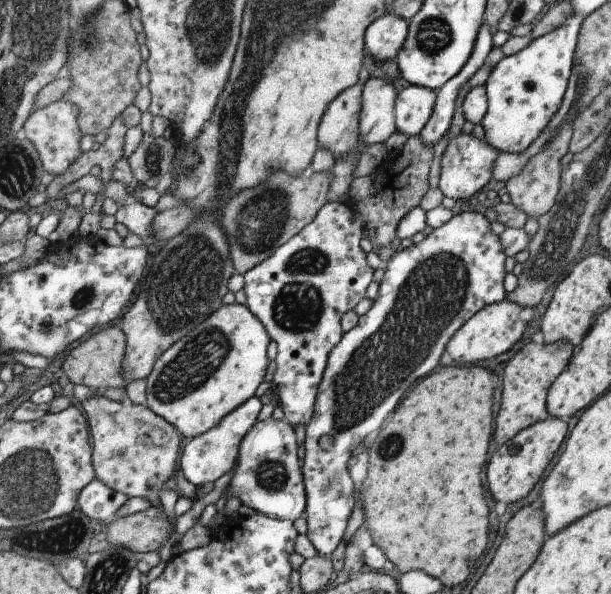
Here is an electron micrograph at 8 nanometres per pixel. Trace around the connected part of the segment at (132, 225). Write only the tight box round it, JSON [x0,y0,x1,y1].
[114,200,157,245]

